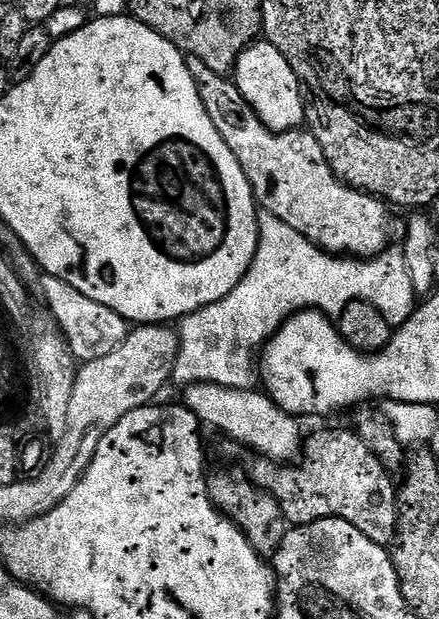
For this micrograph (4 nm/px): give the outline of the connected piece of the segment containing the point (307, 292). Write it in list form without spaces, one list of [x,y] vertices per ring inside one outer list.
[[[261,211],[257,216],[259,242],[257,252],[239,285],[219,301],[185,316],[179,323],[179,353],[173,366],[174,384],[210,383],[223,385],[227,389],[254,390],[259,383],[258,352],[272,339],[286,319],[298,311],[319,311],[322,315],[336,317],[351,305],[351,301],[367,301],[387,317],[393,328],[402,327],[419,306],[419,296],[413,292],[411,273],[407,271],[407,261],[400,250],[390,249],[371,259],[338,257],[321,250],[307,237],[295,233],[291,225],[283,225],[279,217]]]

